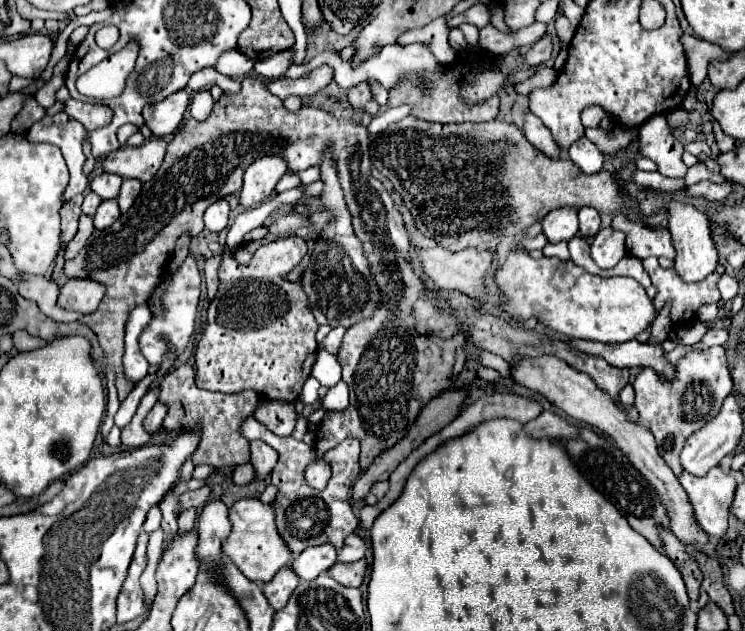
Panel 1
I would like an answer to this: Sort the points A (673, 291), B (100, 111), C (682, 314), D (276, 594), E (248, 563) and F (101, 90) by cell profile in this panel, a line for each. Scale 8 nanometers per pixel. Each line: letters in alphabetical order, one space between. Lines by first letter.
A C
B
D
E
F

